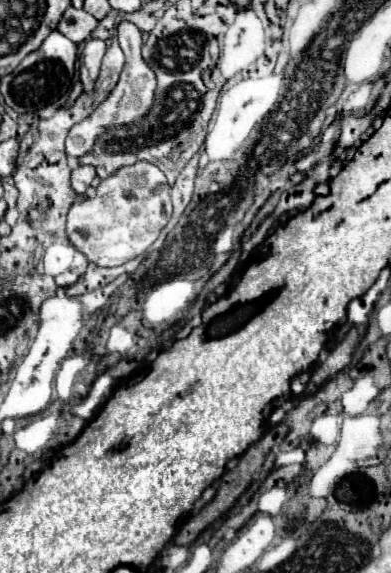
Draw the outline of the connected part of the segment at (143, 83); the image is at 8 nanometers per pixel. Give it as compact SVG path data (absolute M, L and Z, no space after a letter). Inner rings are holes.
M123 20L117 26L117 38L119 38L119 46L121 46L121 50L123 50L123 54L127 58L127 64L123 68L119 84L115 86L111 96L87 120L83 120L75 128L71 128L71 132L67 136L67 142L65 142L65 152L71 158L79 158L79 156L87 154L93 148L95 140L103 132L107 132L111 128L119 128L119 126L131 126L135 120L141 120L143 116L149 114L149 110L153 106L157 80L155 80L155 74L151 72L151 68L141 58L141 30L133 22L125 22Z

